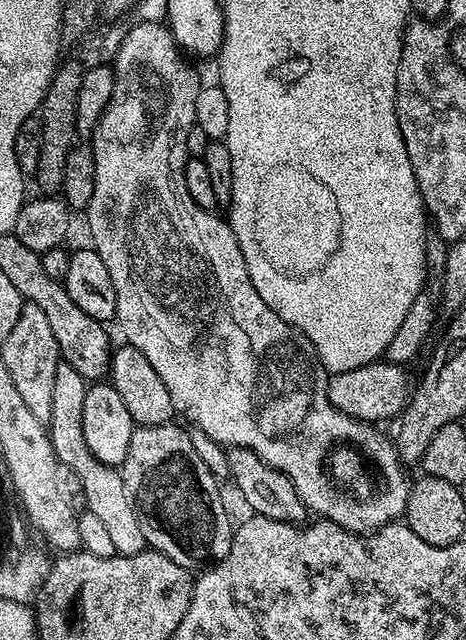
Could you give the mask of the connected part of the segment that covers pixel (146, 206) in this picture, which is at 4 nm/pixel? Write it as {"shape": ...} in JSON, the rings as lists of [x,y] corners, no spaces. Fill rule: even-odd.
{"shape":[[[139,20],[136,25],[127,28],[123,41],[120,43],[119,51],[116,52],[112,62],[114,70],[114,86],[112,87],[112,99],[100,119],[100,123],[92,134],[92,148],[94,150],[94,162],[96,163],[96,187],[92,191],[90,205],[84,210],[84,217],[90,224],[90,233],[94,236],[92,248],[98,252],[100,259],[104,259],[104,267],[108,267],[108,275],[112,275],[112,287],[116,287],[116,317],[122,320],[122,333],[129,344],[136,346],[140,351],[144,351],[148,363],[152,363],[156,375],[168,387],[168,395],[172,395],[174,412],[179,418],[187,417],[190,425],[200,427],[204,435],[216,439],[224,447],[238,446],[240,448],[250,448],[259,456],[260,460],[267,463],[277,470],[286,474],[292,481],[300,500],[307,507],[307,510],[338,526],[344,527],[350,533],[357,533],[359,536],[366,536],[368,533],[375,533],[383,526],[397,522],[405,514],[407,503],[410,500],[410,490],[412,483],[407,479],[407,470],[398,458],[398,451],[393,440],[390,441],[381,433],[381,428],[365,421],[357,421],[356,418],[348,416],[344,411],[340,411],[328,399],[328,383],[330,377],[326,368],[322,366],[322,360],[318,358],[318,352],[312,347],[312,343],[299,329],[294,329],[260,295],[256,295],[256,287],[252,287],[252,279],[248,279],[248,267],[244,263],[244,255],[238,246],[238,240],[233,231],[230,230],[229,220],[222,221],[217,216],[217,212],[202,209],[188,195],[188,187],[184,183],[184,167],[188,160],[186,148],[188,147],[188,131],[192,131],[194,126],[194,116],[196,115],[196,95],[200,88],[198,73],[189,65],[178,44],[174,42],[169,28],[163,22],[148,22]],[[338,438],[350,438],[350,441],[361,442],[363,449],[374,449],[374,458],[378,464],[382,465],[382,470],[386,473],[388,487],[384,487],[384,495],[373,497],[368,500],[356,499],[350,493],[344,492],[342,487],[330,476],[328,470],[328,458],[334,441]]]}

